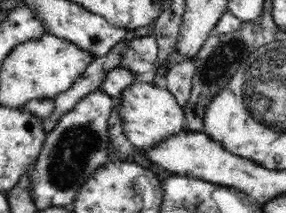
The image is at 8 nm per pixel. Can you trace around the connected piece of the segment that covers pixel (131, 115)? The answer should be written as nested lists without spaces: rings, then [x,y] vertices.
[[[132,81],[121,90],[116,105],[124,134],[135,148],[151,147],[164,137],[186,129],[185,112],[176,97],[168,89],[157,87],[154,83]]]

